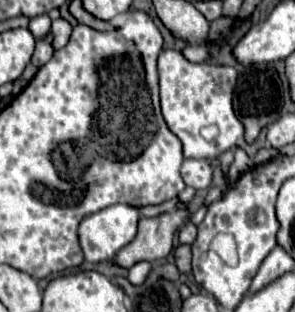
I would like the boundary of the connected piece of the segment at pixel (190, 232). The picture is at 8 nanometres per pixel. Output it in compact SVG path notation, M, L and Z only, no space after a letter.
M186 222L180 230L180 244L192 244L196 240L196 226L192 222Z

